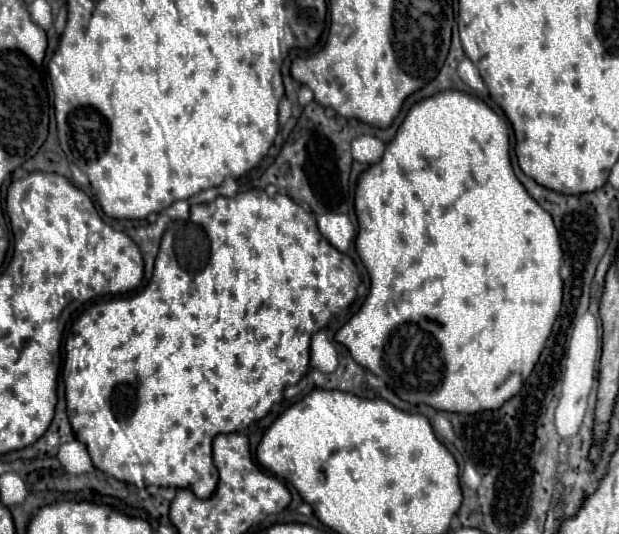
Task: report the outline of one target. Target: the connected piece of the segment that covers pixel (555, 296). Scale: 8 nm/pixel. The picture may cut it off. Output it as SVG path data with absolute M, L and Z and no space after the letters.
M443 90L429 98L419 100L411 106L405 120L397 128L395 138L385 146L383 158L361 172L355 190L355 212L359 220L359 232L355 240L355 248L359 258L363 260L369 278L371 290L365 298L359 312L335 334L335 340L345 344L353 356L353 360L365 368L369 368L375 376L383 378L389 388L411 404L427 404L437 410L473 414L481 410L495 410L509 400L509 396L517 394L531 374L539 354L551 334L553 322L561 308L563 298L563 282L559 276L561 268L561 246L559 233L549 212L545 212L525 190L525 186L517 180L511 160L509 160L509 130L507 124L477 96L459 90Z

